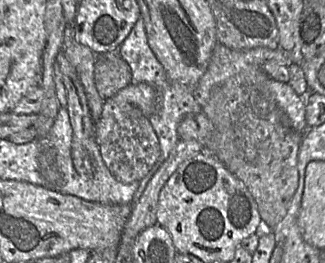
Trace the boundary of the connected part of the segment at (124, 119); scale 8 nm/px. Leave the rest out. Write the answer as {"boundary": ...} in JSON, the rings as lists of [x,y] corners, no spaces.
{"boundary":[[[114,97],[104,102],[100,118],[95,123],[95,140],[105,165],[122,183],[140,181],[160,155],[159,140],[148,117],[129,102]]]}

